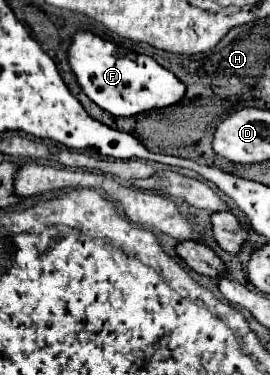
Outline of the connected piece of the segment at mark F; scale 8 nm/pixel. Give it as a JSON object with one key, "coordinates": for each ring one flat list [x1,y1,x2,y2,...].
{"coordinates":[[77,31,73,35,69,45,69,65,83,93,115,117,133,117,143,111,163,109,185,97,185,85,157,61,147,55,121,51,111,41,105,41,89,31]]}

